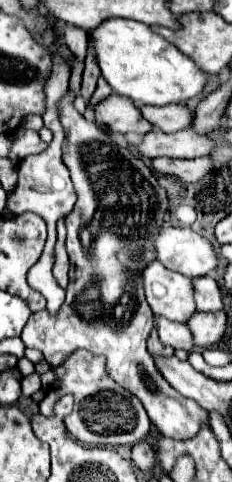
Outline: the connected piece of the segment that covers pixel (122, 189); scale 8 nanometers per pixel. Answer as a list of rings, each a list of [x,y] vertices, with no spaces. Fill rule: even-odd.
[[[68,89],[58,103],[60,123],[66,133],[62,159],[70,169],[78,195],[74,211],[66,217],[66,249],[74,269],[74,281],[68,285],[66,301],[56,317],[50,317],[48,311],[30,315],[22,331],[22,341],[26,347],[40,349],[52,367],[60,365],[78,347],[94,355],[104,355],[106,373],[142,401],[150,421],[164,437],[176,441],[192,439],[202,423],[208,423],[208,411],[174,391],[168,399],[168,383],[146,351],[154,315],[144,297],[140,271],[156,259],[154,239],[166,217],[168,195],[160,187],[156,173],[126,147],[126,141],[120,141],[120,135],[112,137],[112,133],[90,123],[74,109],[74,97]],[[84,143],[90,145],[86,159],[80,155]]]

